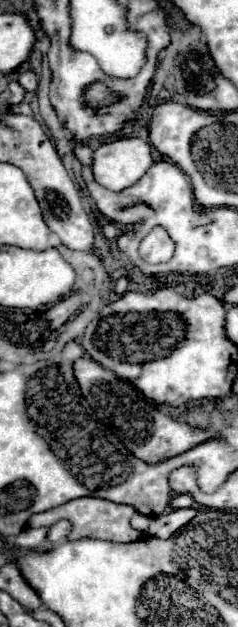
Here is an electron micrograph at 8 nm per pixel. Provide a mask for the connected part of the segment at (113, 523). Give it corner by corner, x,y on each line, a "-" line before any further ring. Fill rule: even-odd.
86,496
82,500
70,500
58,508
52,508
50,512
40,512
38,516
32,516
28,526
30,528
40,528
40,526
52,526
58,520
66,518
72,524
72,532
68,536
68,540
78,540
78,538
100,538
100,540
110,540
110,542
134,542
138,540
142,534
138,530
134,530
130,526
130,516
136,510
126,506
126,504
116,504
110,500
102,500
102,498
94,498
94,496

